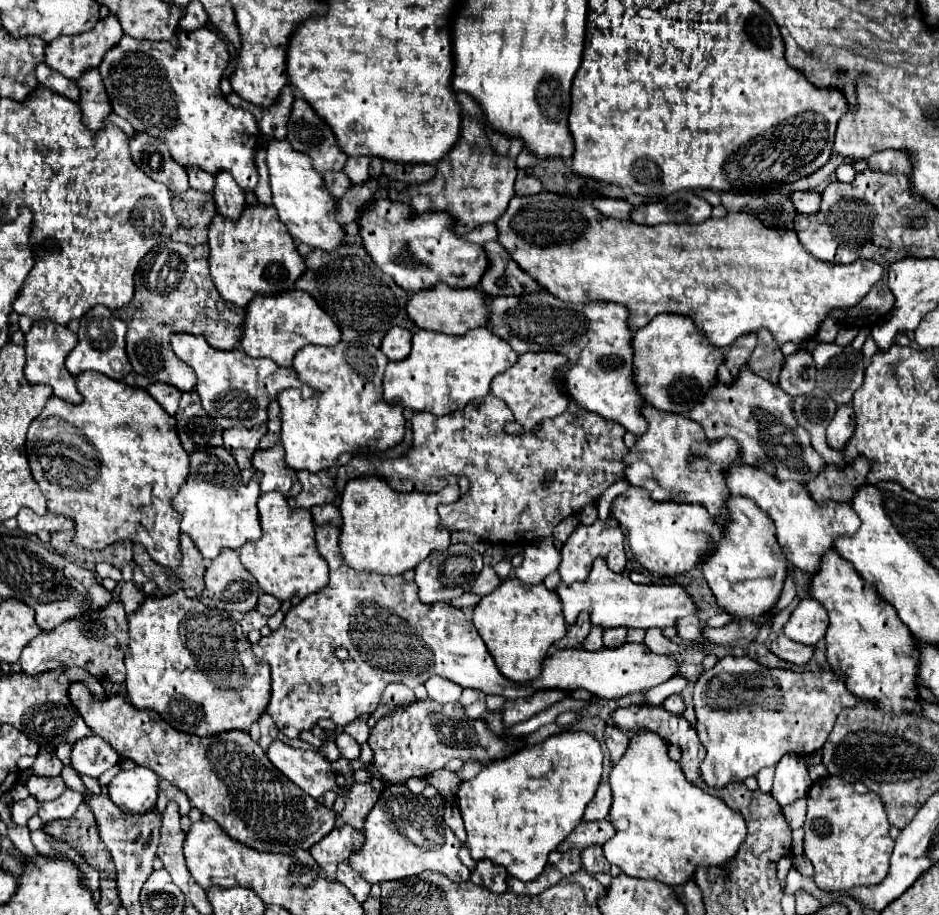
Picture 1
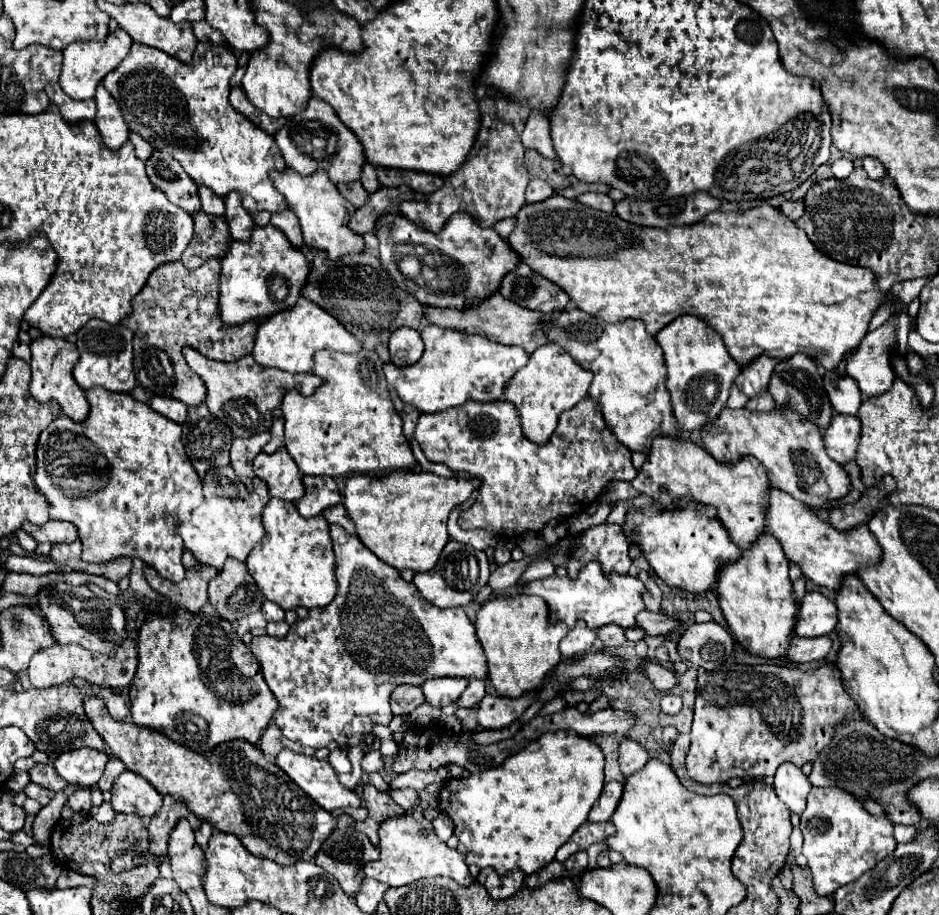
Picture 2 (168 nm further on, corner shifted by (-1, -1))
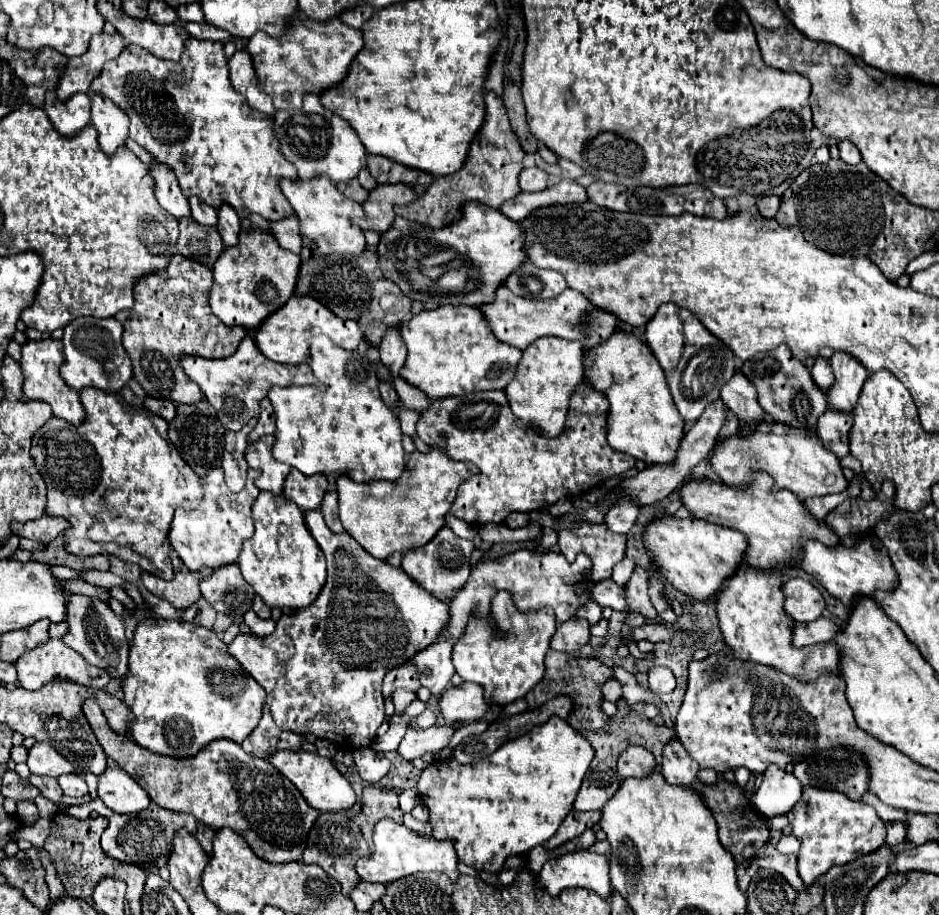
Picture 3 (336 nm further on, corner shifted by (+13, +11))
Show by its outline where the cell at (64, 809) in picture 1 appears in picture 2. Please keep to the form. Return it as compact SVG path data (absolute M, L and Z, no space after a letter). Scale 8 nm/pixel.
M82 789L82 791L76 791L70 799L68 799L68 807L74 811L74 813L82 813L86 815L92 807L92 801L90 801L90 791L88 789Z

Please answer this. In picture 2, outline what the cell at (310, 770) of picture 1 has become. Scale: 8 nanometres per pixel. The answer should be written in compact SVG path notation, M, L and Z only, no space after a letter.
M282 749L276 757L276 765L326 811L360 807L360 797L338 783L336 771L328 761Z

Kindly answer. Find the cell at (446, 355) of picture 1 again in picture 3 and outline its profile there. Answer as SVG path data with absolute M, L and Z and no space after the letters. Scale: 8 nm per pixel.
M440 305L434 311L414 315L400 331L408 349L402 377L408 383L414 383L414 387L422 387L430 399L504 389L514 379L522 357L522 351L504 345L494 337L494 331L478 307Z

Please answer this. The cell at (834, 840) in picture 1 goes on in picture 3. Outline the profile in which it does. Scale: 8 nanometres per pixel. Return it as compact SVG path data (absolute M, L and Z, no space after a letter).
M814 787L802 791L798 807L792 811L792 827L792 833L802 839L798 873L806 885L812 885L834 865L844 865L860 855L874 853L886 841L884 821L876 815L874 807L862 801L850 801L846 795L838 795L838 791L818 791Z

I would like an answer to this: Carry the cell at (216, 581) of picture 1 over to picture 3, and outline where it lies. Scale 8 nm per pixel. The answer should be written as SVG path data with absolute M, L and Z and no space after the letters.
M238 565L222 567L200 583L202 597L220 613L244 615L252 607L254 589L240 575Z

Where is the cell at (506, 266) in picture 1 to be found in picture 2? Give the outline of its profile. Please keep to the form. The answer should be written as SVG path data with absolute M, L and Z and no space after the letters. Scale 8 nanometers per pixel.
M520 263L514 271L504 275L500 293L506 299L512 299L514 303L518 303L520 307L540 311L540 313L552 313L552 311L564 309L570 301L568 295L558 285L534 273L524 263Z

